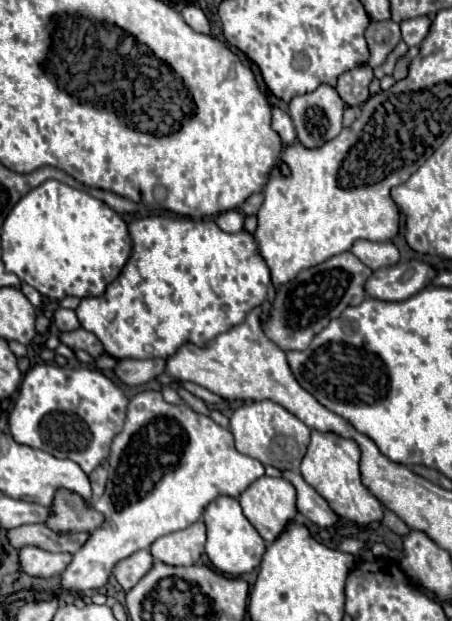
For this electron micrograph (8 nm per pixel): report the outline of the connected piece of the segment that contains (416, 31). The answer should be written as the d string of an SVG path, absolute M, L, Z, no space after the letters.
M414 17L414 19L402 21L400 27L402 27L402 39L412 47L424 41L424 37L430 33L432 21L428 17Z

